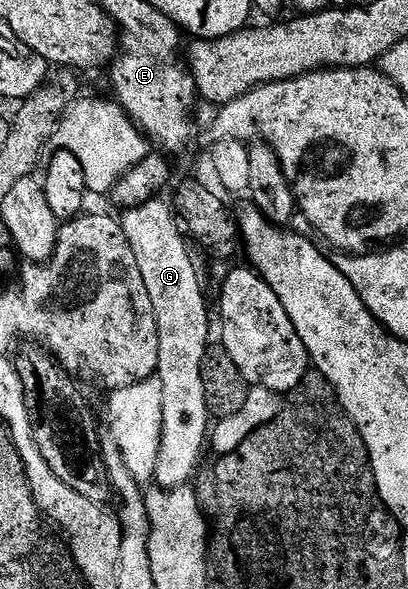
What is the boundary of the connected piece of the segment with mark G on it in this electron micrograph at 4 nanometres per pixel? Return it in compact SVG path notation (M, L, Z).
M156 198L128 208L122 213L121 223L129 246L133 246L133 258L137 258L157 318L157 378L163 387L163 425L154 483L161 488L182 488L192 483L191 475L198 470L203 448L205 452L209 440L203 363L209 347L207 339L211 336L211 316L207 313L207 296L203 293L195 260L187 249L188 237L172 205L168 201L167 204L163 198Z

